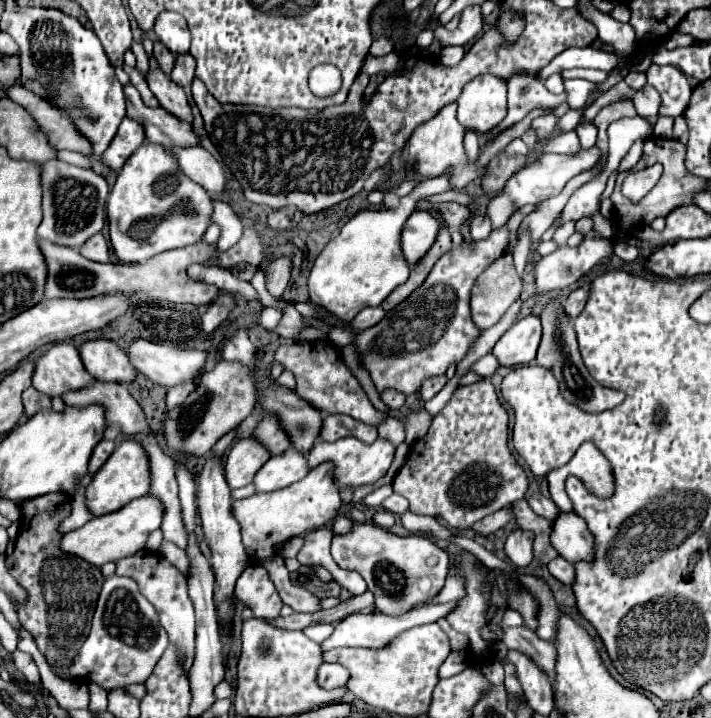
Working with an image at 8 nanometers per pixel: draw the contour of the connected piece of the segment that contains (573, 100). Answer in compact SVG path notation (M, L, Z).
M566 80L564 88L568 92L568 104L572 110L584 110L588 98L598 90L596 84L588 80Z

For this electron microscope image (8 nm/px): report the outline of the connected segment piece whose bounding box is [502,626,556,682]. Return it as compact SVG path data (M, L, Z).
M520 626L520 628L506 628L502 642L510 650L518 650L526 654L540 670L548 674L548 680L554 682L554 670L556 670L556 648L554 644L540 640L530 628Z

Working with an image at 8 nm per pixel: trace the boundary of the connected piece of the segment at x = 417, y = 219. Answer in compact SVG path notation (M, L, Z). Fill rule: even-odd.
M414 210L402 230L402 254L406 256L408 264L416 264L422 256L430 250L430 246L438 238L440 220L434 218L426 210Z

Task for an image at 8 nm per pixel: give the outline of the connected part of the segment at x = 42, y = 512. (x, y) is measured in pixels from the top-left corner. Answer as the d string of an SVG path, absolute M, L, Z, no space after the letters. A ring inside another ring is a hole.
M46 494L46 496L36 496L32 500L24 500L18 504L20 512L22 512L22 524L20 524L20 532L16 538L16 548L14 552L6 558L6 566L8 572L22 584L22 588L26 588L28 598L24 602L14 602L10 598L10 602L14 604L20 624L34 636L38 650L46 656L48 664L68 664L70 660L74 660L74 656L78 654L78 648L84 644L88 632L90 632L90 622L92 622L92 614L98 602L98 594L100 588L104 584L104 576L100 572L98 566L92 566L90 562L68 554L60 548L60 540L62 540L62 532L58 530L60 522L70 516L72 510L72 502L68 494Z

